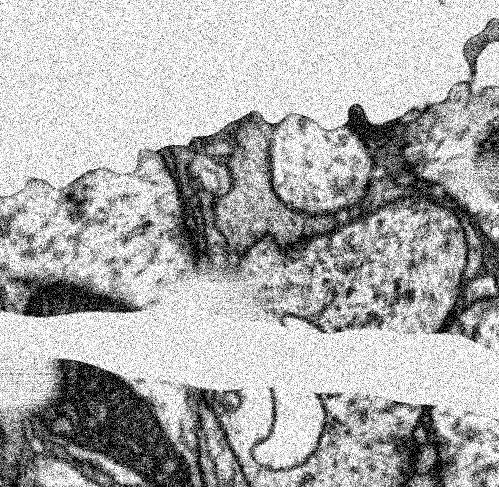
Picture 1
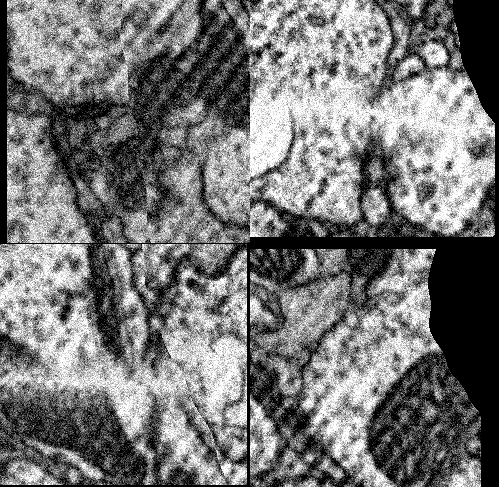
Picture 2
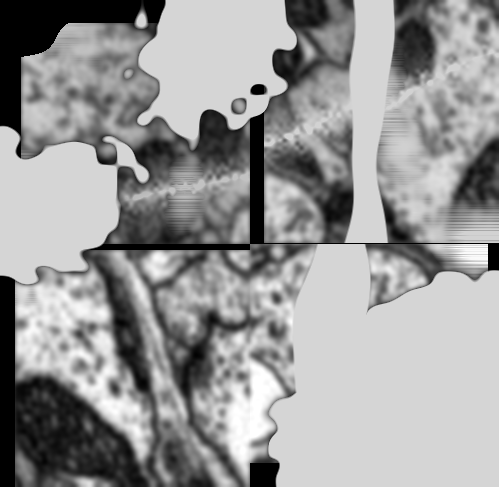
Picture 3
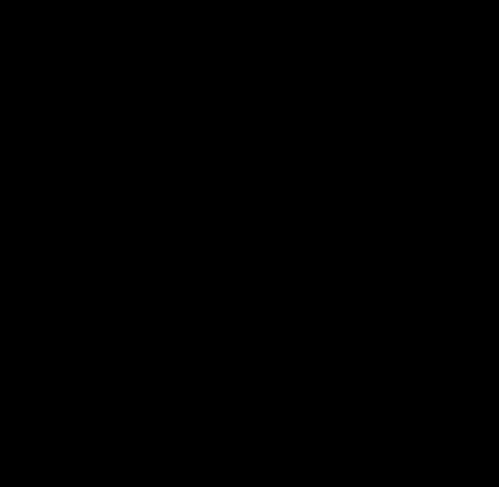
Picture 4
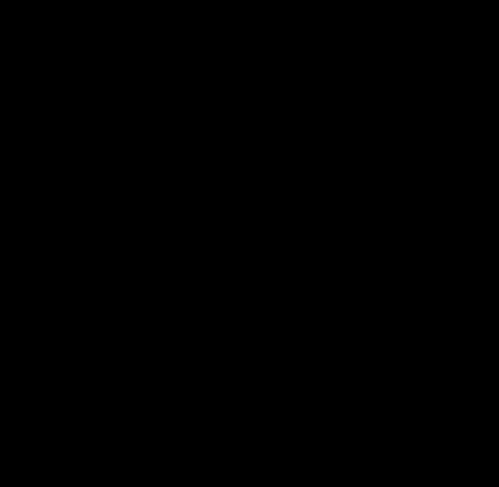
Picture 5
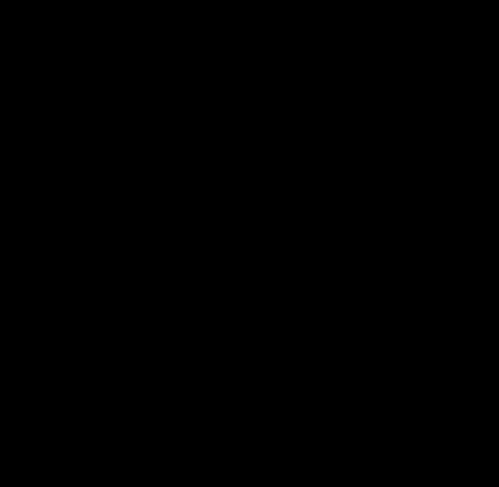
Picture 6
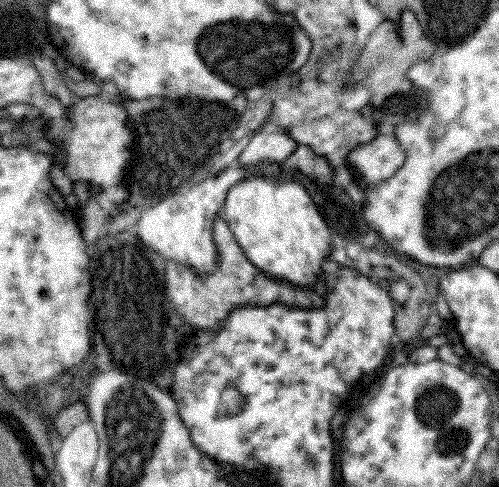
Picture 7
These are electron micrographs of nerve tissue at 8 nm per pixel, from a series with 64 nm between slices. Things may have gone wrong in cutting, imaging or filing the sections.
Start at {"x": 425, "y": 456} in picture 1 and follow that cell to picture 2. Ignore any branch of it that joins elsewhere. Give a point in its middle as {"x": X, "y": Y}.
{"x": 375, "y": 174}

